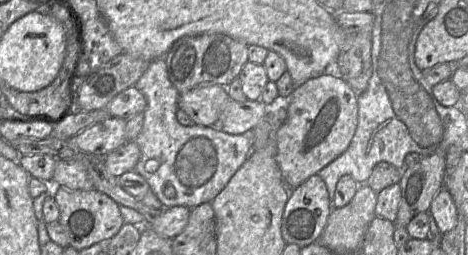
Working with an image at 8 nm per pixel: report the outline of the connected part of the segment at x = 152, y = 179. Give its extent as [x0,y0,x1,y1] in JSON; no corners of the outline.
[134,57,251,209]

